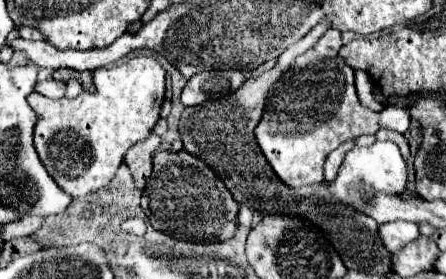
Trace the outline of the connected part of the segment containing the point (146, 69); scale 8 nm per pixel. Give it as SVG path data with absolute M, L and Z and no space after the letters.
M134 55L124 63L96 69L94 93L82 91L74 99L62 97L58 101L38 95L36 91L28 95L28 105L34 109L38 117L34 129L36 151L40 153L40 161L48 165L48 173L52 173L52 179L60 185L60 189L64 189L64 193L68 193L70 197L82 197L106 187L112 181L112 177L116 175L118 167L124 161L126 151L138 141L144 141L152 133L156 121L160 119L160 107L164 101L164 75L166 75L164 67L154 57Z

